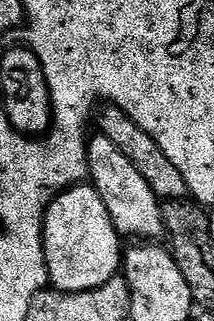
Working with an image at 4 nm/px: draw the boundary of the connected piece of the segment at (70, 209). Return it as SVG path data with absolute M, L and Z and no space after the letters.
M87 182L65 189L47 207L47 217L43 219L43 253L50 287L57 292L88 292L109 282L121 268L119 243L121 237L113 226L113 218L109 218L109 210L105 210L105 202L101 202L101 194Z

